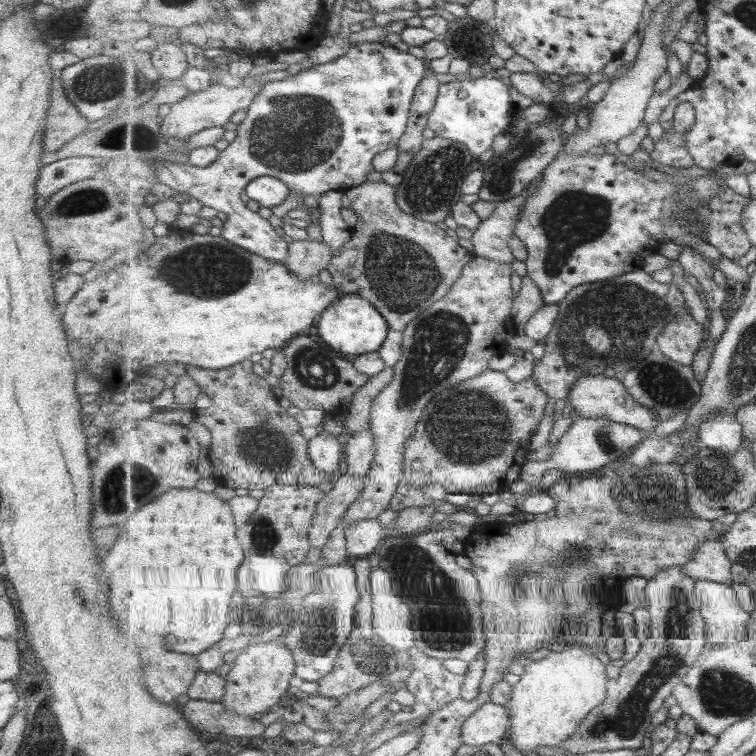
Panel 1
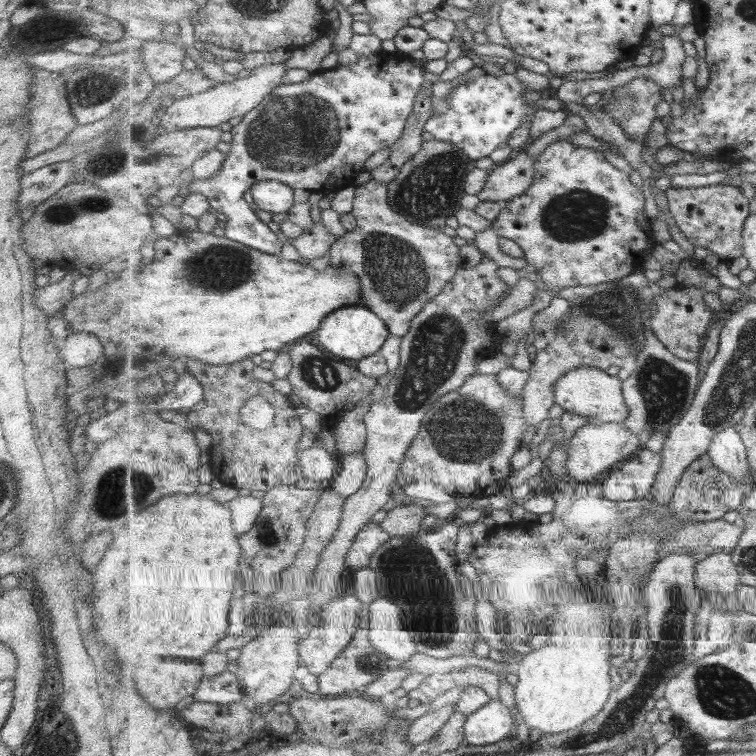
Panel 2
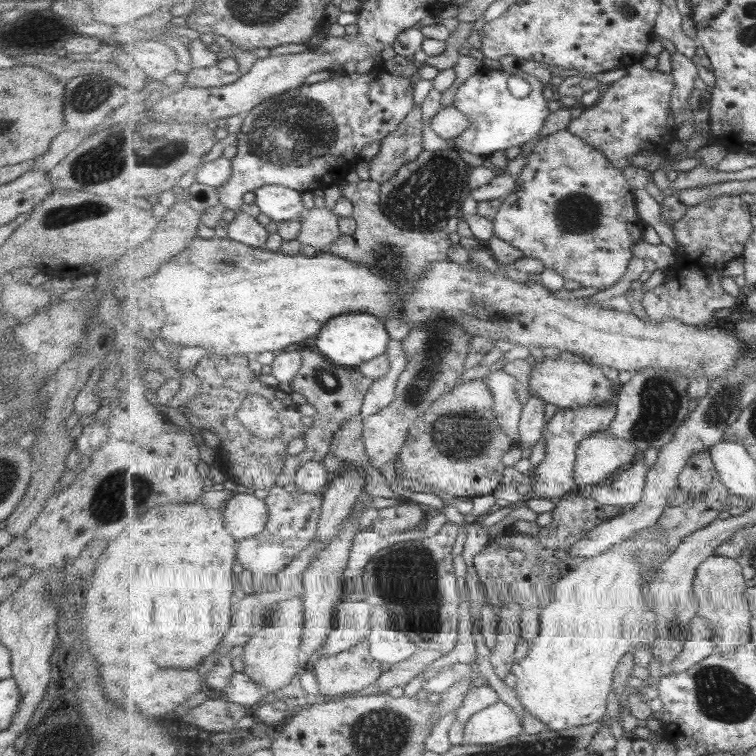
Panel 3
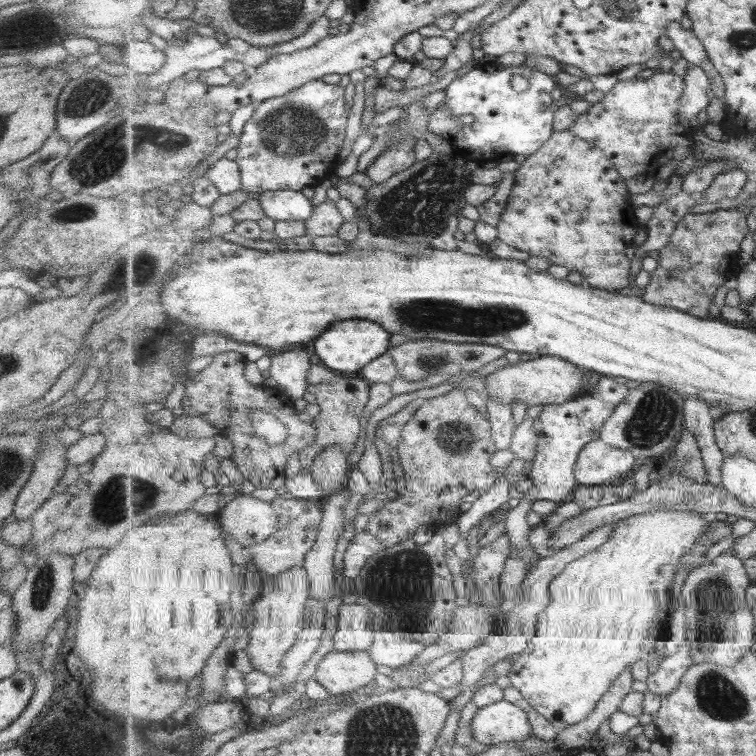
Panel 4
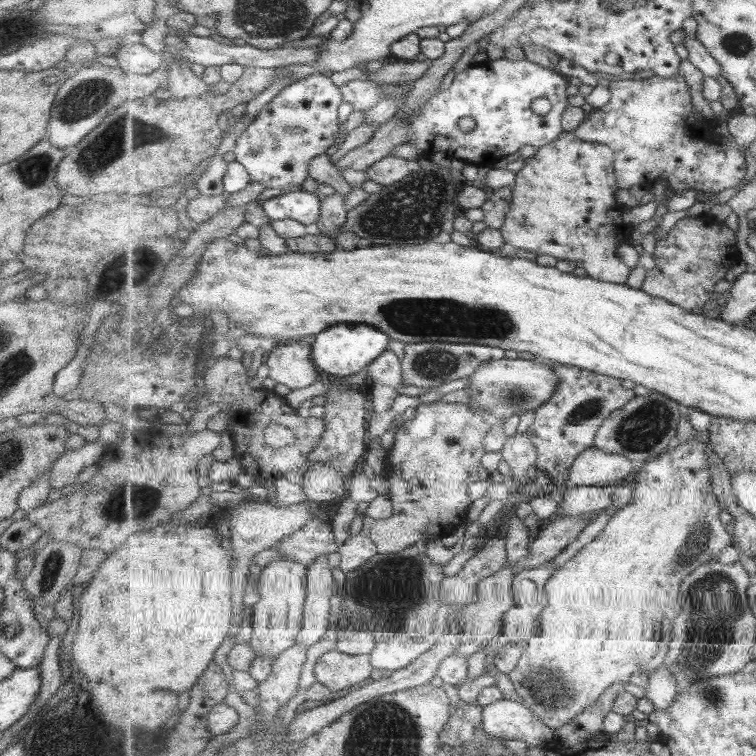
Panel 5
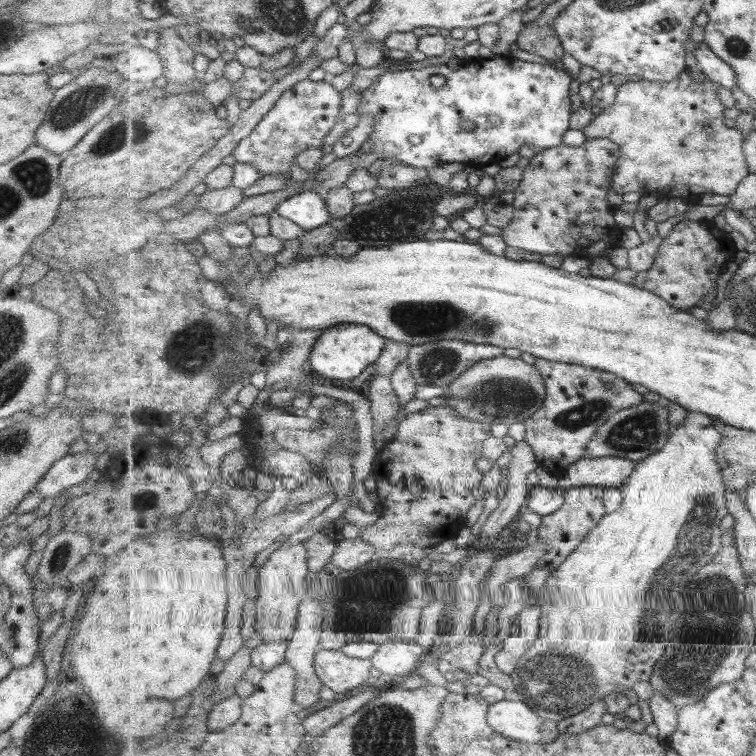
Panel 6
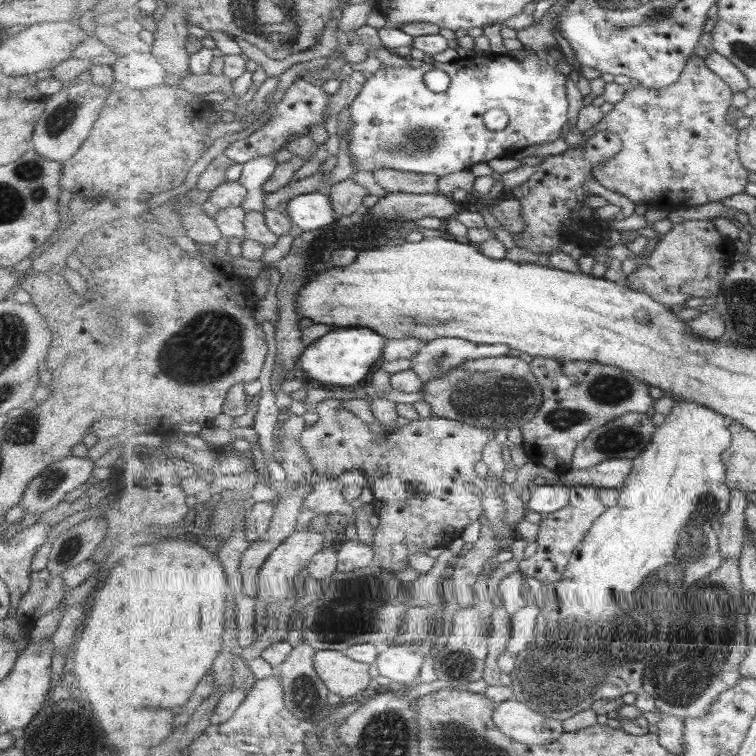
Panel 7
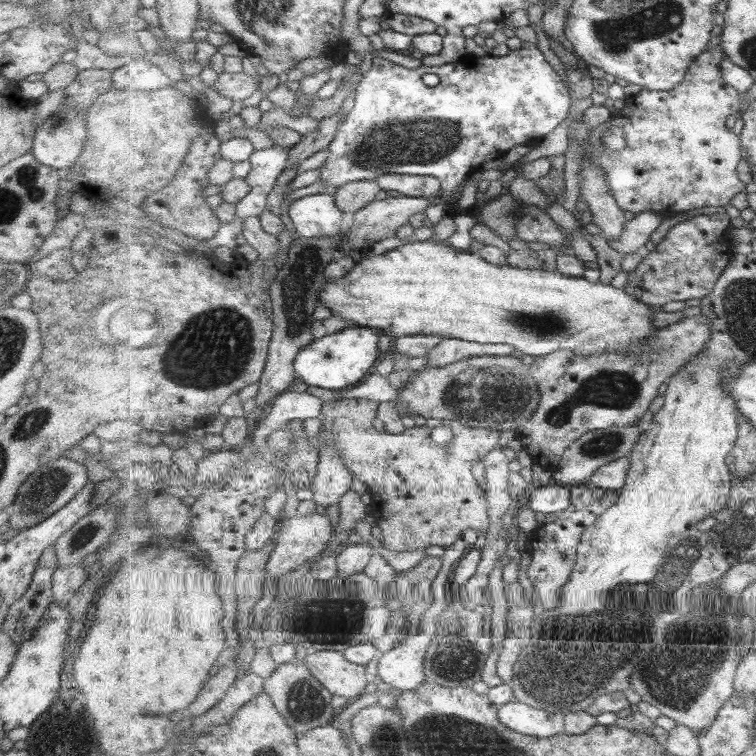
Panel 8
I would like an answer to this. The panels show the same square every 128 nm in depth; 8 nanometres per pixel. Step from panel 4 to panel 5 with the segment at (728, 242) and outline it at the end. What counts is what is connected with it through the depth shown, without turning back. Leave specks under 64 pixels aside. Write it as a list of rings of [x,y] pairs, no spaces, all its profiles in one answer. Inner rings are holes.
[[[708,216],[679,219],[666,238],[656,242],[653,255],[656,267],[647,273],[642,289],[653,297],[664,298],[691,312],[703,310],[715,292],[715,284],[725,279],[727,272],[740,260],[736,232],[724,222]]]

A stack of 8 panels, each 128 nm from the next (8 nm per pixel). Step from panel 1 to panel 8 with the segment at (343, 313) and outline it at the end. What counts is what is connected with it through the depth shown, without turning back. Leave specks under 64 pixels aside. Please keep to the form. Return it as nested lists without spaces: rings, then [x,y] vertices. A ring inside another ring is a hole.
[[[348,327],[342,332],[315,339],[309,346],[301,349],[295,361],[299,381],[309,386],[327,390],[342,391],[349,386],[357,386],[366,379],[369,370],[379,358],[379,336],[369,327]]]

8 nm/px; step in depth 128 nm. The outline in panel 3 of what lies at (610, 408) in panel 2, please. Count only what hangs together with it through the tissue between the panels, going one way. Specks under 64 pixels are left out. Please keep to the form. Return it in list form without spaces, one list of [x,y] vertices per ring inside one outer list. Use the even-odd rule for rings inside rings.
[[[541,358],[533,365],[528,381],[530,394],[537,394],[549,404],[554,404],[559,409],[576,409],[586,406],[601,406],[617,394],[615,380],[607,378],[605,369],[587,361],[573,362],[567,359]]]

